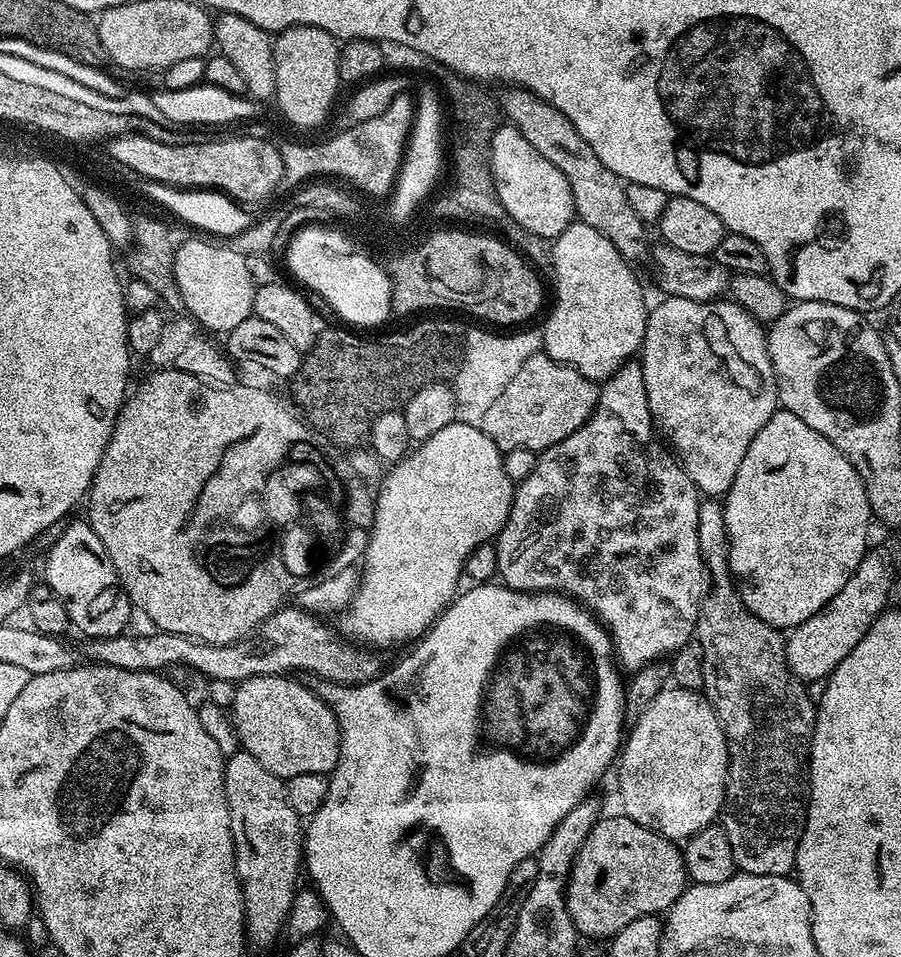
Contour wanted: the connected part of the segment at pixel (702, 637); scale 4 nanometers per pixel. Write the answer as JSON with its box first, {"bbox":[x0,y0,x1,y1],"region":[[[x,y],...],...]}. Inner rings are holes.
{"bbox":[695,498,816,876],"region":[[[704,498],[701,499],[700,509],[698,510],[698,546],[700,547],[700,553],[704,559],[704,566],[706,569],[707,579],[710,581],[710,587],[707,589],[706,595],[703,600],[700,602],[700,617],[696,623],[696,634],[695,639],[699,640],[701,644],[704,645],[704,686],[702,689],[703,695],[707,696],[710,703],[712,703],[712,708],[716,711],[716,717],[720,719],[720,725],[724,727],[724,737],[728,743],[728,781],[724,787],[724,807],[722,809],[722,827],[726,830],[726,838],[730,838],[730,850],[734,850],[734,862],[736,863],[737,869],[741,873],[750,875],[750,876],[788,876],[789,873],[793,871],[796,867],[796,855],[798,854],[798,846],[800,845],[800,839],[804,833],[804,819],[808,817],[808,751],[812,749],[812,725],[816,722],[816,714],[813,711],[812,707],[814,700],[808,697],[808,692],[806,689],[805,681],[799,680],[795,674],[790,670],[790,666],[786,662],[786,650],[784,645],[786,643],[786,636],[781,629],[770,626],[766,622],[762,622],[762,618],[758,618],[754,614],[750,614],[750,610],[742,602],[740,597],[739,587],[734,583],[734,577],[730,566],[728,565],[728,535],[724,529],[724,509],[722,507],[721,501],[716,498]]]}

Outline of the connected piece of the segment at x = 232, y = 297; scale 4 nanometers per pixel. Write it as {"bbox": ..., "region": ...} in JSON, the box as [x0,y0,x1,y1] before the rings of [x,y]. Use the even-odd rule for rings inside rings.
{"bbox":[174,239,257,334],"region":[[[211,239],[188,240],[176,249],[174,278],[182,294],[184,312],[192,315],[204,328],[226,334],[247,316],[253,315],[252,303],[257,285],[252,282],[248,257],[225,248],[223,243]]]}

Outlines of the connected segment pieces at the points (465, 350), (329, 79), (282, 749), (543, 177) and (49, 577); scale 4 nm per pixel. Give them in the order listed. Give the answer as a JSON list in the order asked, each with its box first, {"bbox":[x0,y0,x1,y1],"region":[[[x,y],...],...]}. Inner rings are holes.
[{"bbox":[452,326,544,427],"region":[[[536,326],[530,330],[518,330],[514,336],[500,336],[480,328],[474,328],[462,338],[461,360],[459,370],[452,379],[455,394],[456,417],[462,424],[479,427],[486,416],[487,410],[494,406],[502,392],[526,360],[539,355],[544,346],[544,331]]]},{"bbox":[273,24,342,128],"region":[[[313,24],[294,26],[279,33],[273,43],[276,63],[274,104],[296,128],[316,128],[328,116],[336,95],[342,91],[338,58],[341,45],[335,36]]]},{"bbox":[230,674,340,782],"region":[[[285,674],[242,680],[234,691],[230,719],[239,747],[258,758],[270,774],[287,782],[298,774],[328,776],[336,769],[340,757],[340,722],[313,689]]]},{"bbox":[490,126,576,238],"region":[[[511,126],[499,128],[492,139],[490,159],[498,198],[518,226],[539,236],[555,238],[574,223],[576,207],[570,182],[566,182],[558,166],[546,162],[546,158],[542,158],[526,138],[522,138],[518,129]]]},{"bbox":[43,519,134,638],"region":[[[87,519],[65,523],[58,542],[48,548],[43,560],[43,583],[48,584],[50,590],[58,594],[62,606],[66,606],[66,614],[70,614],[75,631],[85,632],[88,638],[110,638],[121,635],[127,629],[124,627],[134,613],[134,605],[124,595],[116,579],[114,562],[110,562],[110,554],[106,554],[102,538],[94,534]]]}]

